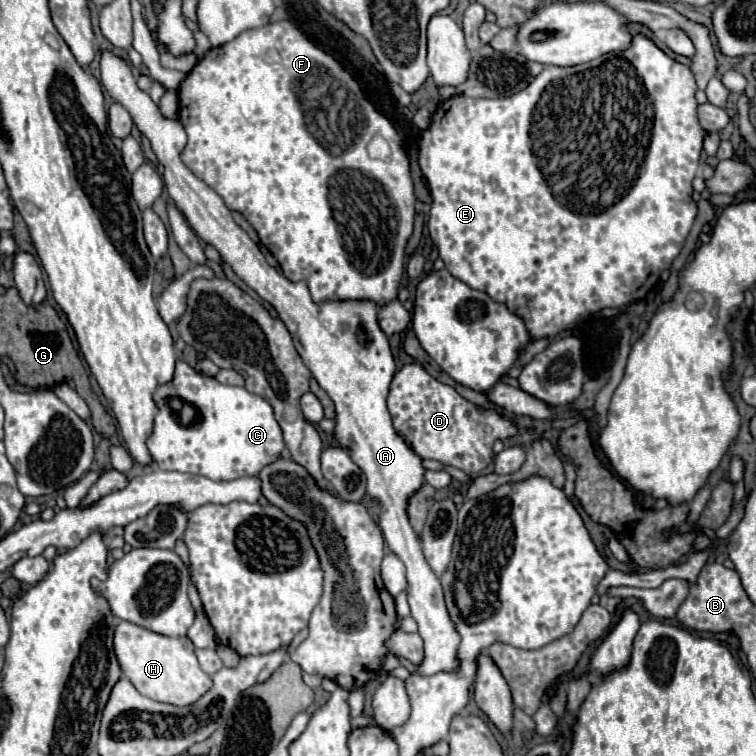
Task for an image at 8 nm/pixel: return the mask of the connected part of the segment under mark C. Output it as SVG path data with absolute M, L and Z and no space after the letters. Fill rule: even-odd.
M180 354L174 368L174 378L154 390L154 402L158 414L154 416L152 434L146 440L152 462L160 470L176 470L200 474L210 480L236 480L242 476L256 476L268 462L274 462L284 450L284 440L280 426L274 418L272 406L258 394L248 392L246 388L220 384L216 378L196 372L188 366Z

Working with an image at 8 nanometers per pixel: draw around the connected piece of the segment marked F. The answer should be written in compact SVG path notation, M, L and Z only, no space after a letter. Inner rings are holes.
M282 20L276 24L266 24L256 30L246 30L244 34L236 36L232 42L226 42L224 46L210 48L210 52L198 60L198 64L186 74L182 84L178 86L178 118L188 134L188 142L180 154L182 162L200 178L204 180L216 194L222 196L224 204L230 210L240 212L246 216L246 220L254 226L254 230L260 236L260 242L272 252L272 256L278 260L282 274L290 282L306 280L310 288L310 296L316 304L328 302L328 300L372 300L376 306L388 304L390 300L396 300L400 278L404 272L404 250L406 242L412 234L414 224L414 184L410 178L410 162L408 154L402 148L402 136L392 126L388 118L384 118L362 94L358 82L320 46L314 46L302 30L290 22ZM374 134L382 134L392 148L390 156L390 172L378 170L378 160L372 160L366 152L366 144L372 140Z

